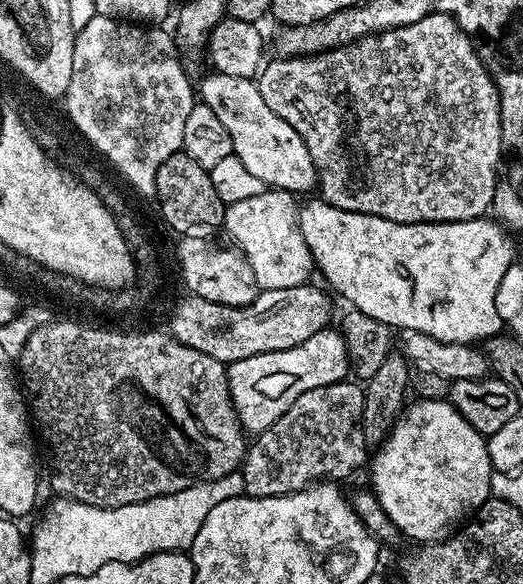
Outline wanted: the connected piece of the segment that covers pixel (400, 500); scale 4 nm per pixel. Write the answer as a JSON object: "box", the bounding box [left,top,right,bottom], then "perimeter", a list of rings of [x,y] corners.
{"box":[368,399,494,543],"perimeter":[[[425,399],[415,400],[413,403],[407,404],[399,413],[397,421],[394,426],[386,434],[386,440],[381,445],[377,446],[375,455],[369,462],[368,470],[370,469],[369,488],[376,495],[376,499],[380,503],[380,507],[384,509],[388,519],[392,521],[402,533],[403,538],[414,540],[414,543],[433,543],[436,541],[445,541],[446,538],[451,537],[454,532],[469,518],[480,506],[486,501],[490,500],[492,494],[490,491],[490,476],[494,474],[492,463],[488,459],[488,447],[486,446],[486,437],[480,431],[476,431],[476,427],[472,427],[472,423],[468,423],[464,419],[464,415],[460,415],[456,411],[454,405],[451,405],[449,400],[443,399],[440,401],[428,401]]]}

